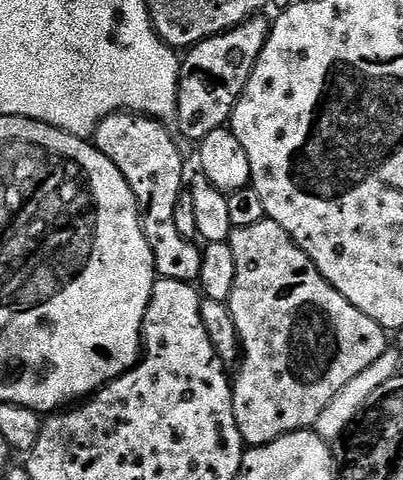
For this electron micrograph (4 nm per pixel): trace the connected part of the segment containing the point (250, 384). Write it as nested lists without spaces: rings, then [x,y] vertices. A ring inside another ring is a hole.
[[[266,220],[259,224],[251,224],[247,228],[236,228],[229,235],[228,244],[231,252],[235,252],[235,288],[231,288],[231,296],[227,305],[231,312],[231,320],[235,320],[235,328],[239,332],[242,352],[240,363],[235,370],[237,378],[235,374],[231,382],[235,424],[239,424],[241,441],[245,443],[246,447],[266,446],[284,434],[316,427],[323,408],[327,408],[327,404],[331,404],[331,400],[335,400],[338,392],[347,384],[351,384],[351,380],[355,380],[355,376],[359,376],[359,372],[363,372],[363,368],[371,368],[371,364],[375,364],[375,360],[379,360],[379,356],[383,356],[383,352],[387,348],[387,342],[385,342],[387,331],[379,324],[375,324],[375,320],[371,320],[371,316],[363,316],[363,312],[359,312],[359,308],[355,308],[355,304],[348,302],[324,278],[319,272],[319,268],[315,268],[315,264],[305,255],[303,248],[299,248],[293,242],[290,234],[279,224]]]

